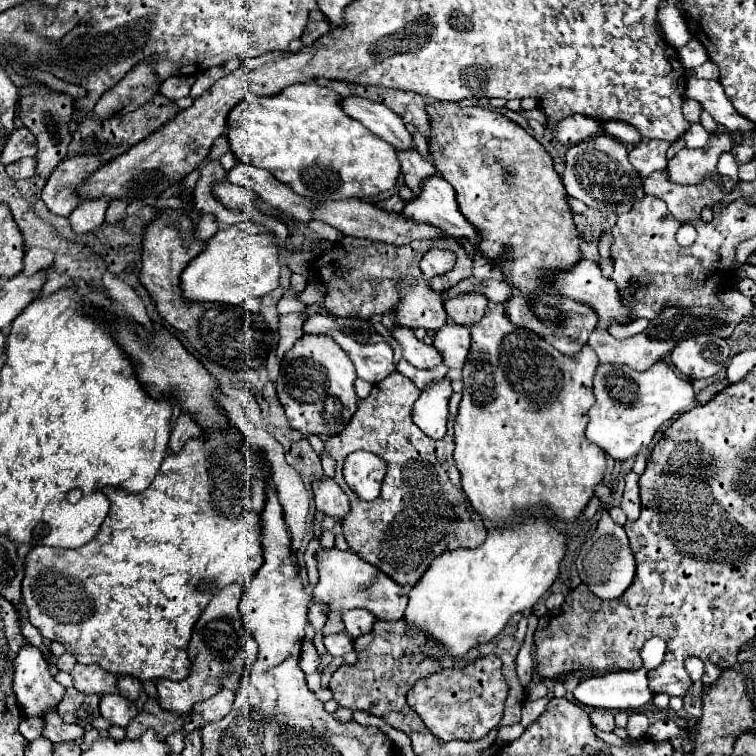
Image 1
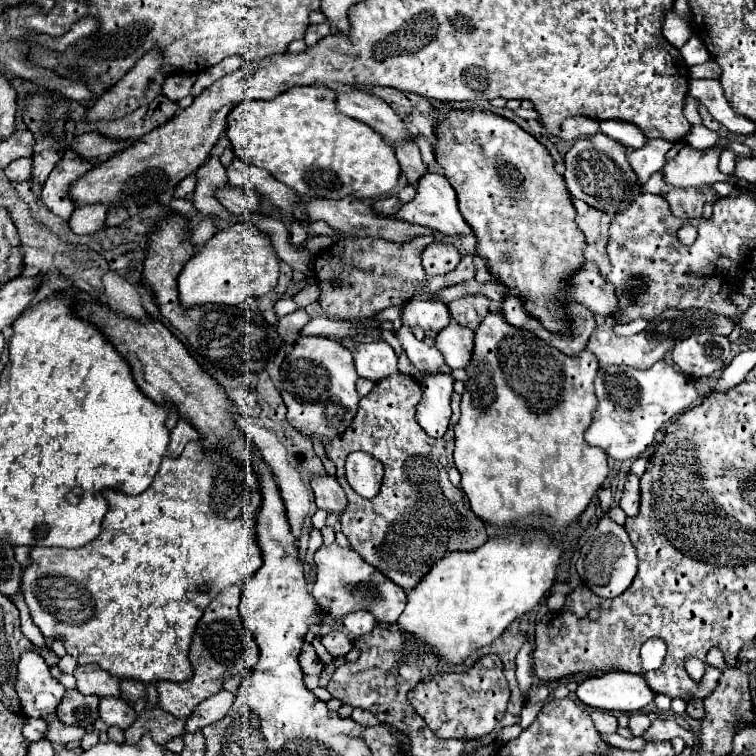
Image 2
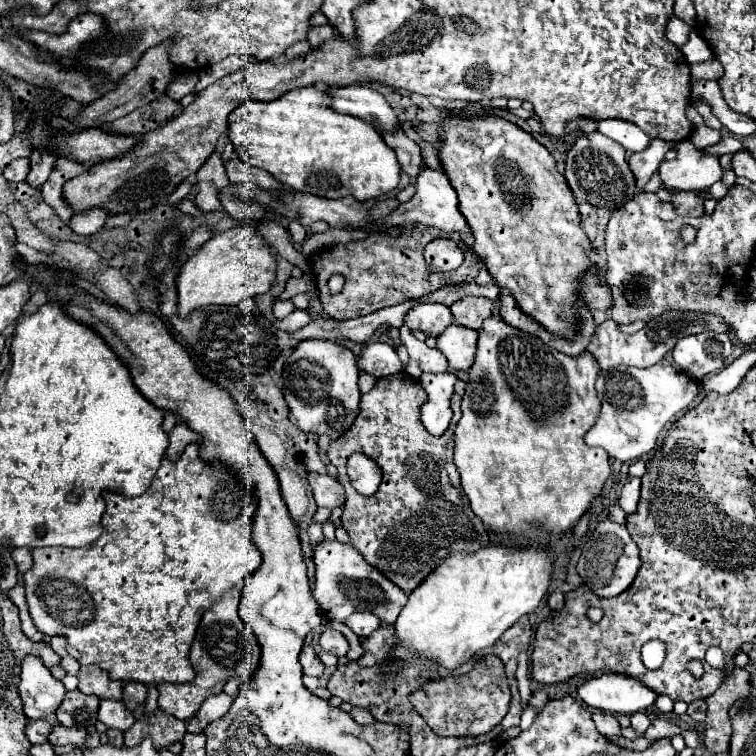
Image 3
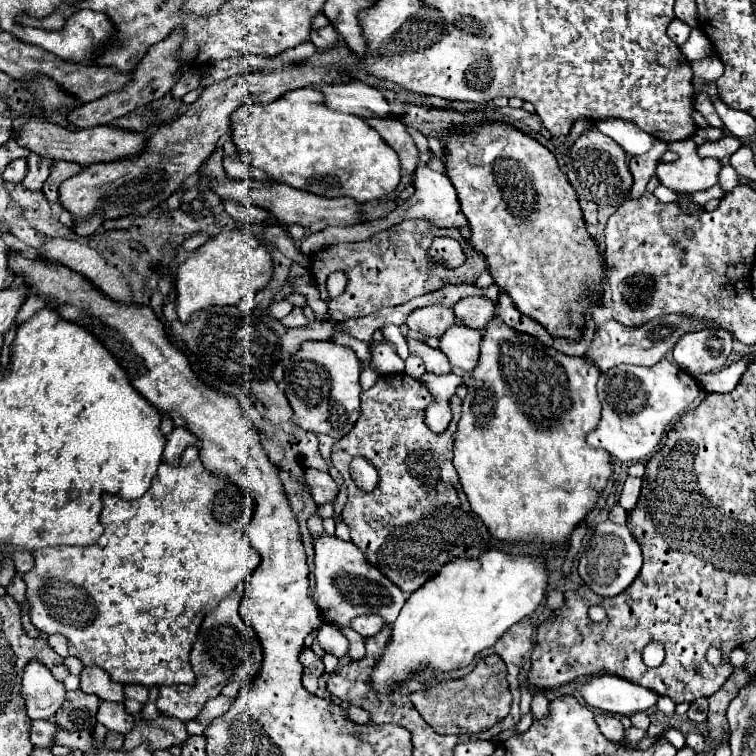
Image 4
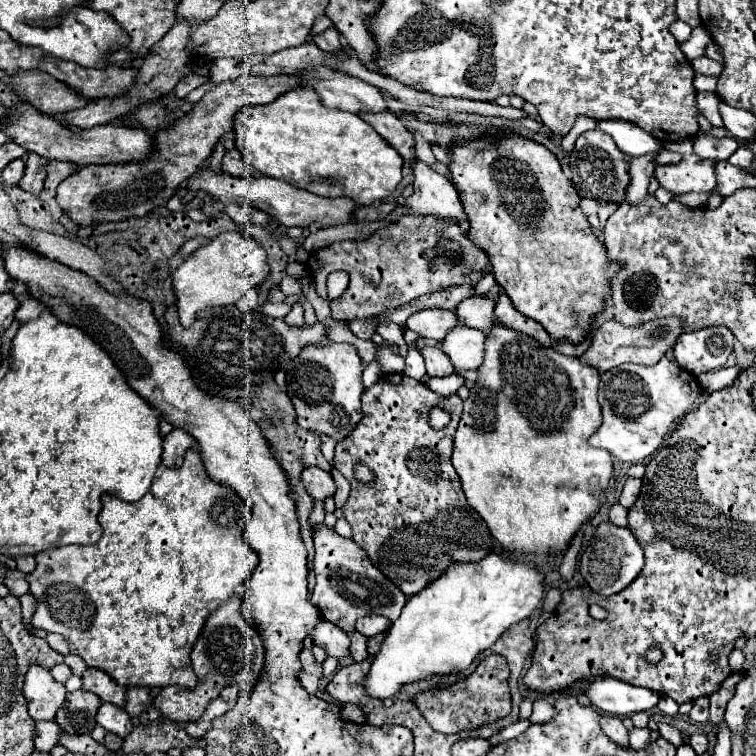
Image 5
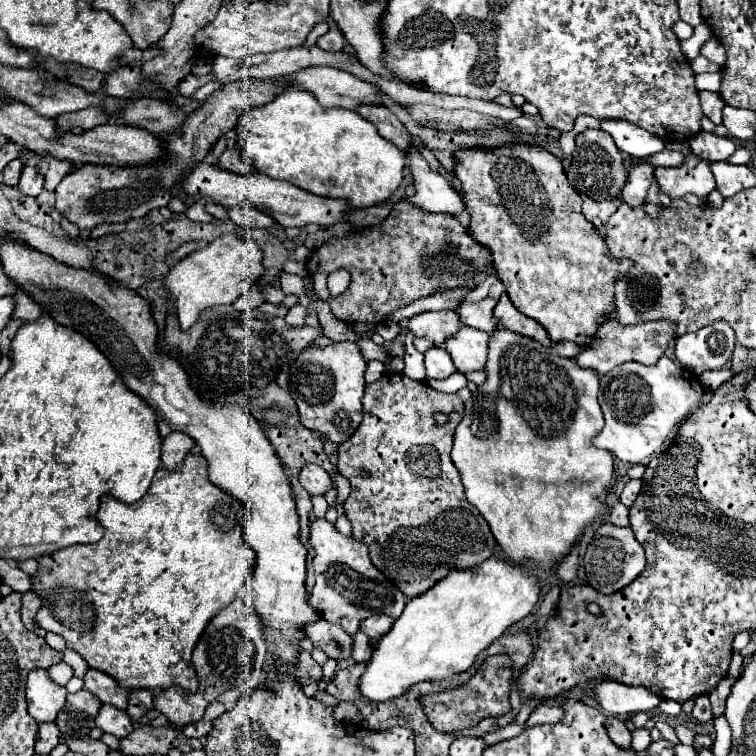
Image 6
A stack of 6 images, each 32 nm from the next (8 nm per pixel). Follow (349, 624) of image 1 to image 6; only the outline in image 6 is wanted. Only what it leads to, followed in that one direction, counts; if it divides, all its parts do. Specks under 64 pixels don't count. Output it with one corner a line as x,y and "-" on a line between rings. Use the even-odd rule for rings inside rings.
376,614
376,616
370,616
360,622
360,632
364,632
368,638
382,638
384,634
388,634
392,624
394,624
394,620
388,620
388,616

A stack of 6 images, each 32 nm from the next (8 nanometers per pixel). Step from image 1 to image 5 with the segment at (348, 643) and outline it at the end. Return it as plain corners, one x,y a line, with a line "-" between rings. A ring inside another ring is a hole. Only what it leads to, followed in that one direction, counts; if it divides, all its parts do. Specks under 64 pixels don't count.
322,620
314,630
312,630
312,640
314,644
322,646
326,650
328,656
334,658
346,658
350,654
348,646
350,646
350,638
346,636
346,632
342,628
338,628
332,622

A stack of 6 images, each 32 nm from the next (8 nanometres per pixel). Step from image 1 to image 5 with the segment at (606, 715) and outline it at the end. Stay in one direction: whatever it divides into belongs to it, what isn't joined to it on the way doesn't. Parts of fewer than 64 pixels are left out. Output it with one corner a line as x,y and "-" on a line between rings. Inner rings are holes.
602,714
600,716
600,726
602,732
614,740
618,746
628,746
628,730
624,728
622,720
618,716
610,716
610,714

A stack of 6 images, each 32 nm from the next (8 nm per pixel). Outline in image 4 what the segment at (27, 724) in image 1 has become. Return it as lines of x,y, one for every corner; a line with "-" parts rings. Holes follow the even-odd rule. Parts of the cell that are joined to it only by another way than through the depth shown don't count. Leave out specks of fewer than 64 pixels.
34,720
30,726
30,740
34,746
52,746
52,736
56,732
56,724
50,720

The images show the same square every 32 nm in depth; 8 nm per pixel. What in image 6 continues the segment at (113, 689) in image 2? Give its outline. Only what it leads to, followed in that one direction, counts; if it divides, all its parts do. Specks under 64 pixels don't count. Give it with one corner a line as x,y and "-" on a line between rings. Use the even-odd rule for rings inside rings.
90,668
84,674
84,690
98,696
102,704
112,704
112,706
122,708
122,710
126,710
126,706
128,706
126,700
128,700
130,690
118,686
116,680
112,680
108,674
104,674
100,670

